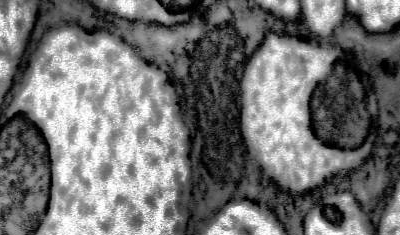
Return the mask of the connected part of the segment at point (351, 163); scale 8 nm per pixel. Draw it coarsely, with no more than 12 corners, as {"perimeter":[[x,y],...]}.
{"perimeter":[[269,32],[241,78],[241,136],[301,196],[371,154],[325,146],[309,100],[343,50]]}

